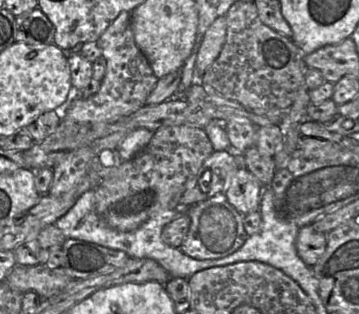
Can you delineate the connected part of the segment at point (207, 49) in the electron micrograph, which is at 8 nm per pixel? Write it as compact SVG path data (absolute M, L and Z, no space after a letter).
M219 16L209 26L200 44L196 59L196 80L213 64L225 43L226 16Z

